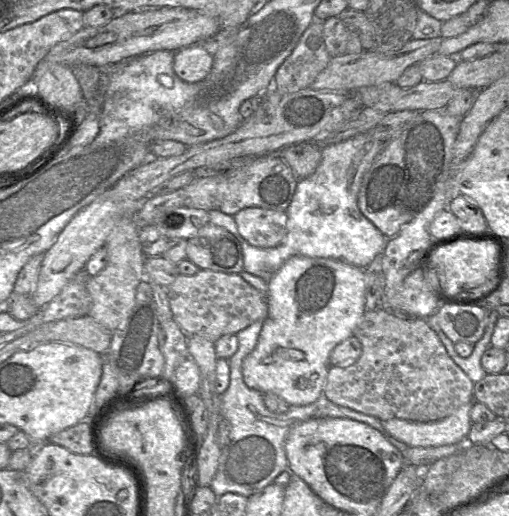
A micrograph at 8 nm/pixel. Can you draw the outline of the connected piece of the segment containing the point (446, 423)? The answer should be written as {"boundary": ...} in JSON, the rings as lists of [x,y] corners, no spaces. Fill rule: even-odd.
{"boundary":[[[473,402],[460,406],[450,416],[434,422],[414,422],[393,418],[382,421],[385,430],[408,447],[438,447],[467,444]]]}

